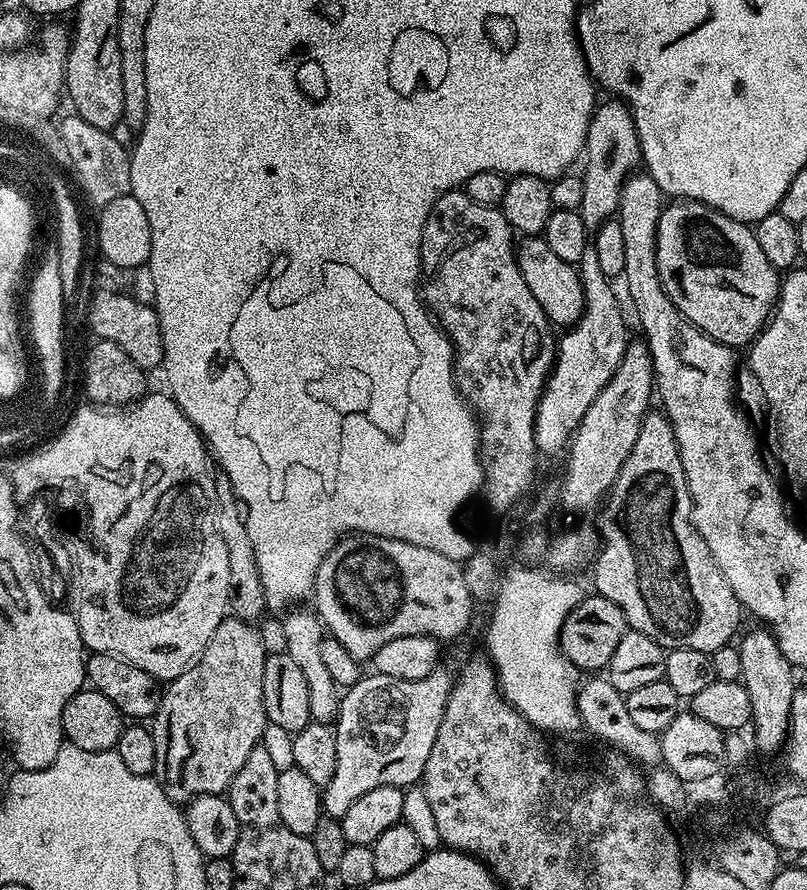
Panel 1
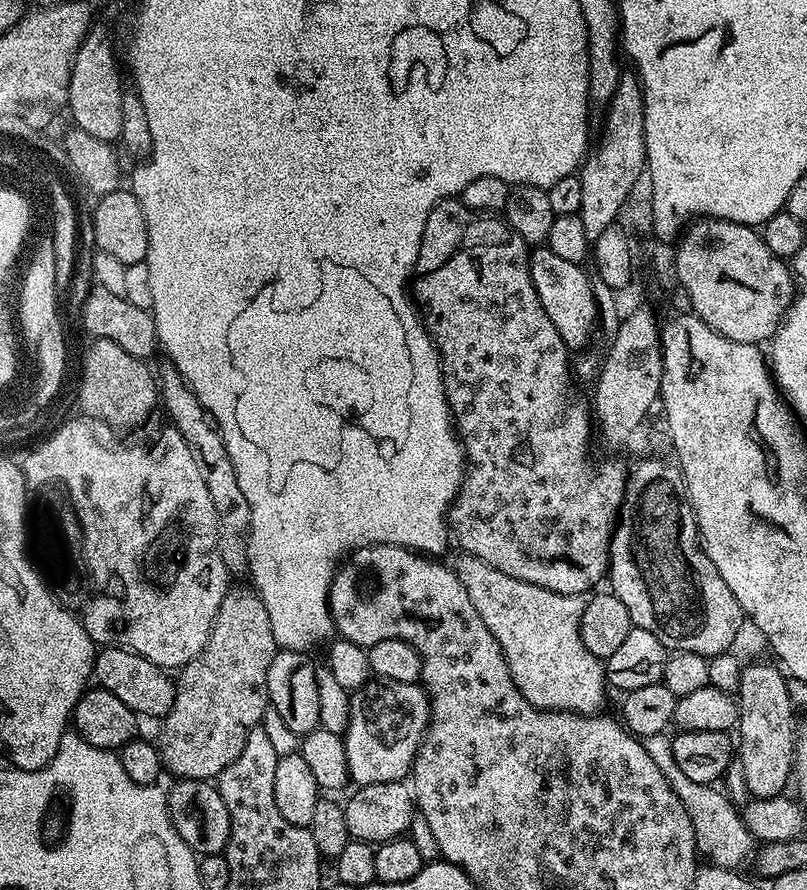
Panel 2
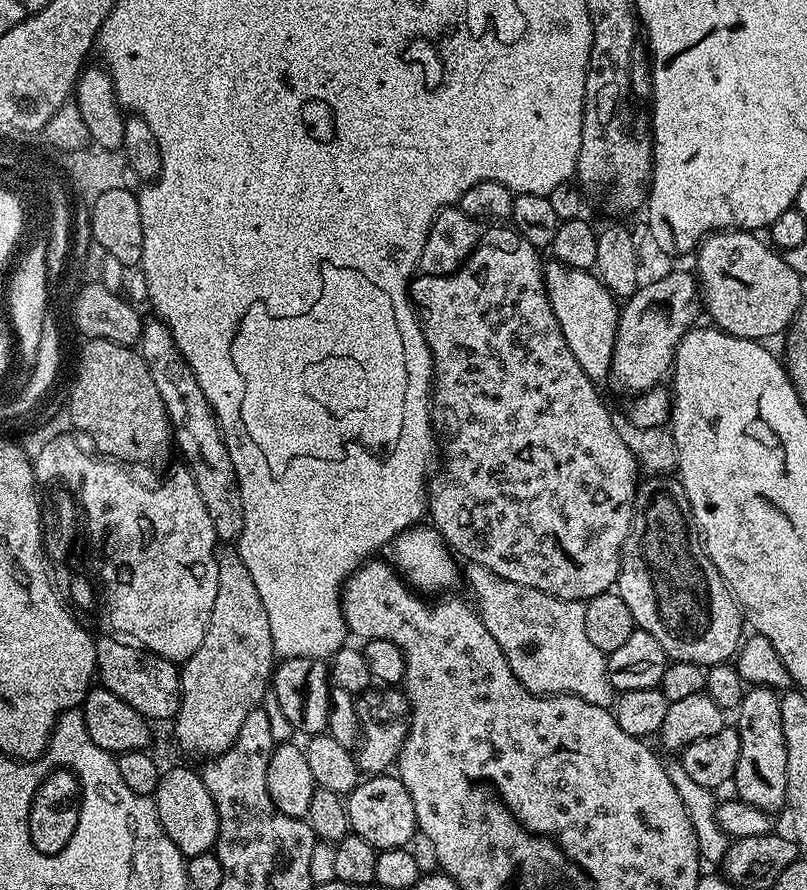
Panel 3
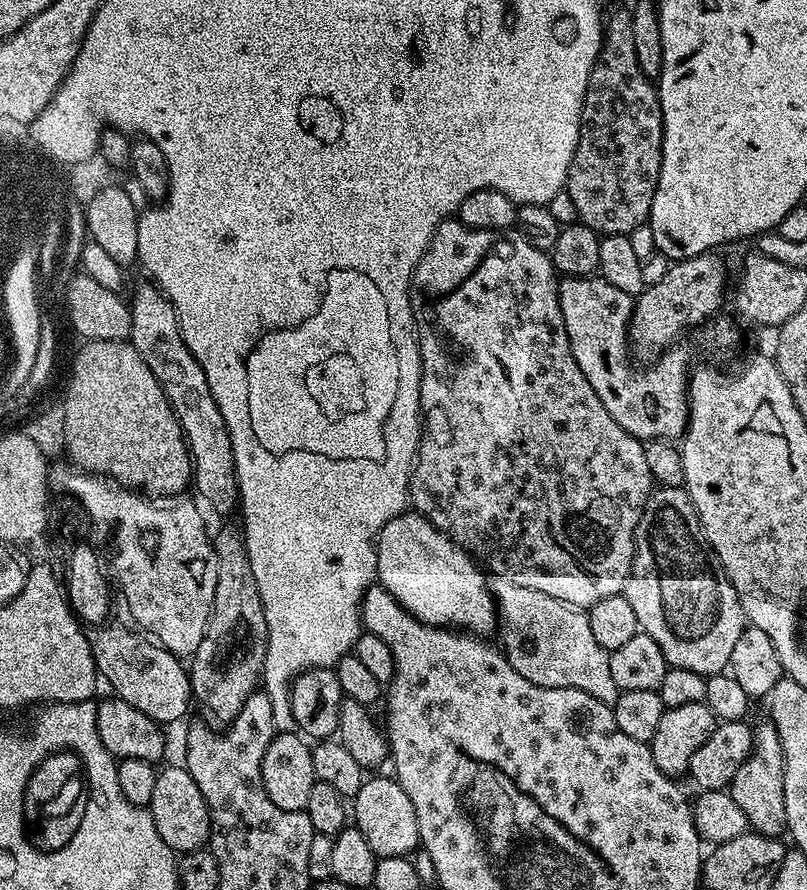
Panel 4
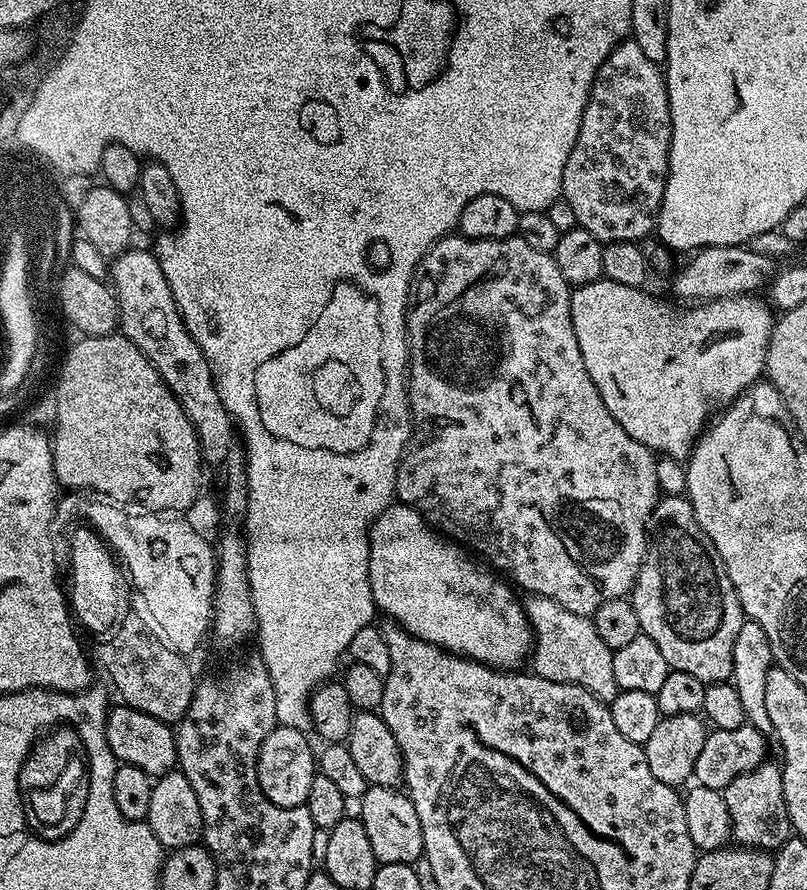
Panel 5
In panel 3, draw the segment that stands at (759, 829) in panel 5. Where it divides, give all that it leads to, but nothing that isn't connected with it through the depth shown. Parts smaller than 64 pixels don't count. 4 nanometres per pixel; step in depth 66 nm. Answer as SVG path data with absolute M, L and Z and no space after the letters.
M765 686L747 689L738 709L740 717L734 721L740 733L740 753L736 763L735 795L750 806L769 814L785 807L788 799L788 771L786 770L786 734L782 734L780 696Z

